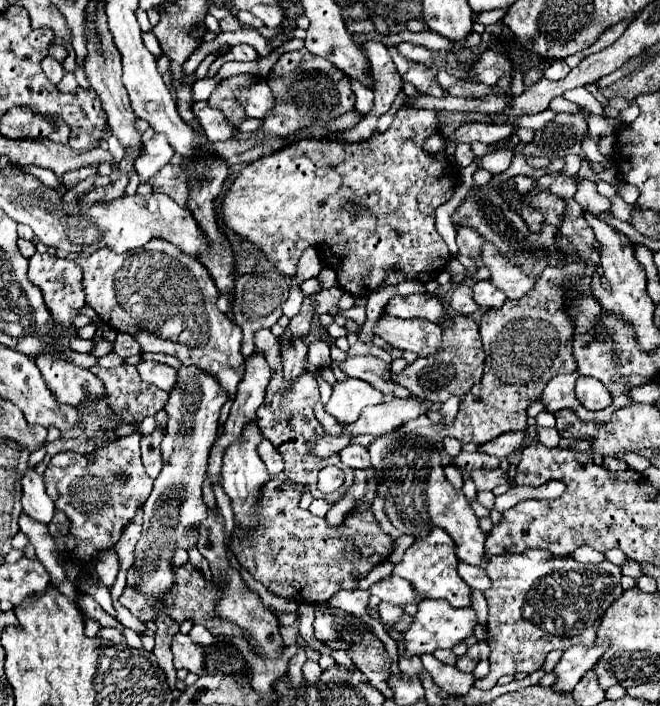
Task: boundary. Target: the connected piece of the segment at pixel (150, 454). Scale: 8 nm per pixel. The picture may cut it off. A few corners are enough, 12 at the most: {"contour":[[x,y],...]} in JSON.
{"contour":[[163,433],[141,439],[141,457],[149,477],[157,477],[163,463],[159,443]]}

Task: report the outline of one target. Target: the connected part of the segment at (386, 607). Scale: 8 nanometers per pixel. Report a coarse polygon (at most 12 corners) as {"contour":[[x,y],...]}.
{"contour":[[381,601],[377,613],[383,621],[395,623],[403,609],[399,605]]}

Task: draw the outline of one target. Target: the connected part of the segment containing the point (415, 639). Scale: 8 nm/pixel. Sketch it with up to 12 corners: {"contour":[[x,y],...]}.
{"contour":[[423,599],[397,649],[421,657],[473,633],[471,607]]}

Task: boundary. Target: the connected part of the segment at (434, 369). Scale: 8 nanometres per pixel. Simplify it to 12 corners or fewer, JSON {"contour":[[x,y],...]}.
{"contour":[[453,317],[443,345],[389,379],[431,403],[481,379],[477,323]]}

